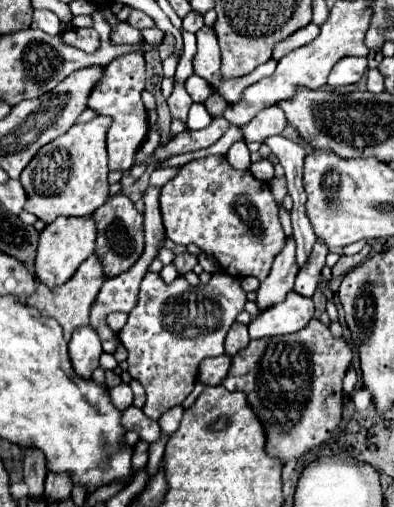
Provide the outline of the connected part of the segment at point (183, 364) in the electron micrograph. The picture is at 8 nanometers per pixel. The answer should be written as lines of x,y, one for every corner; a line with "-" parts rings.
217,270
207,284
199,284
199,286
191,286
183,276
173,280
171,284
165,284
159,274
153,274
153,272
145,274
145,278
141,282
137,306
129,312
129,320
117,336
129,352
127,372
131,374
131,378
141,382
141,386
147,392
147,402
145,402
143,412
149,418
159,420
167,410
183,404
183,400
191,394
191,390
195,386
199,362
205,358
223,354
223,350
225,350
223,340
227,336
227,330
235,322
237,314
243,312
245,302
247,302
245,290
241,288
239,280
225,274
223,270

